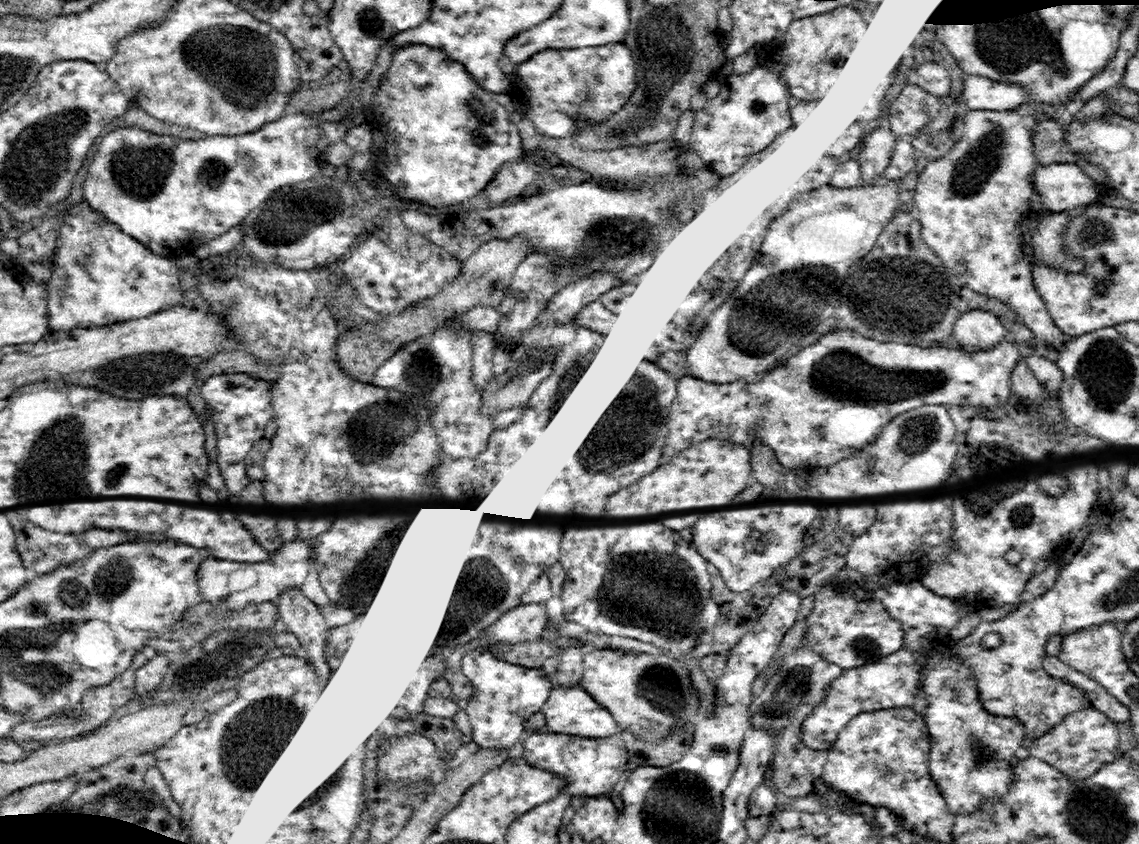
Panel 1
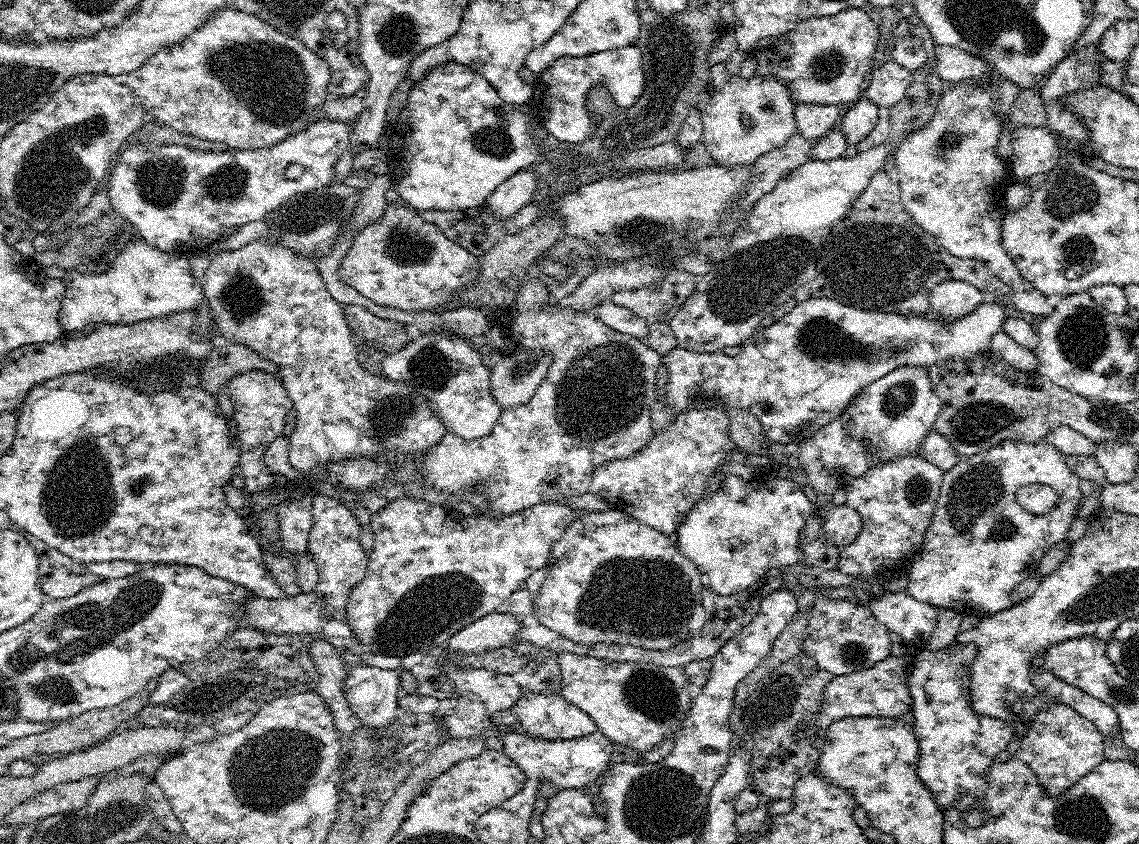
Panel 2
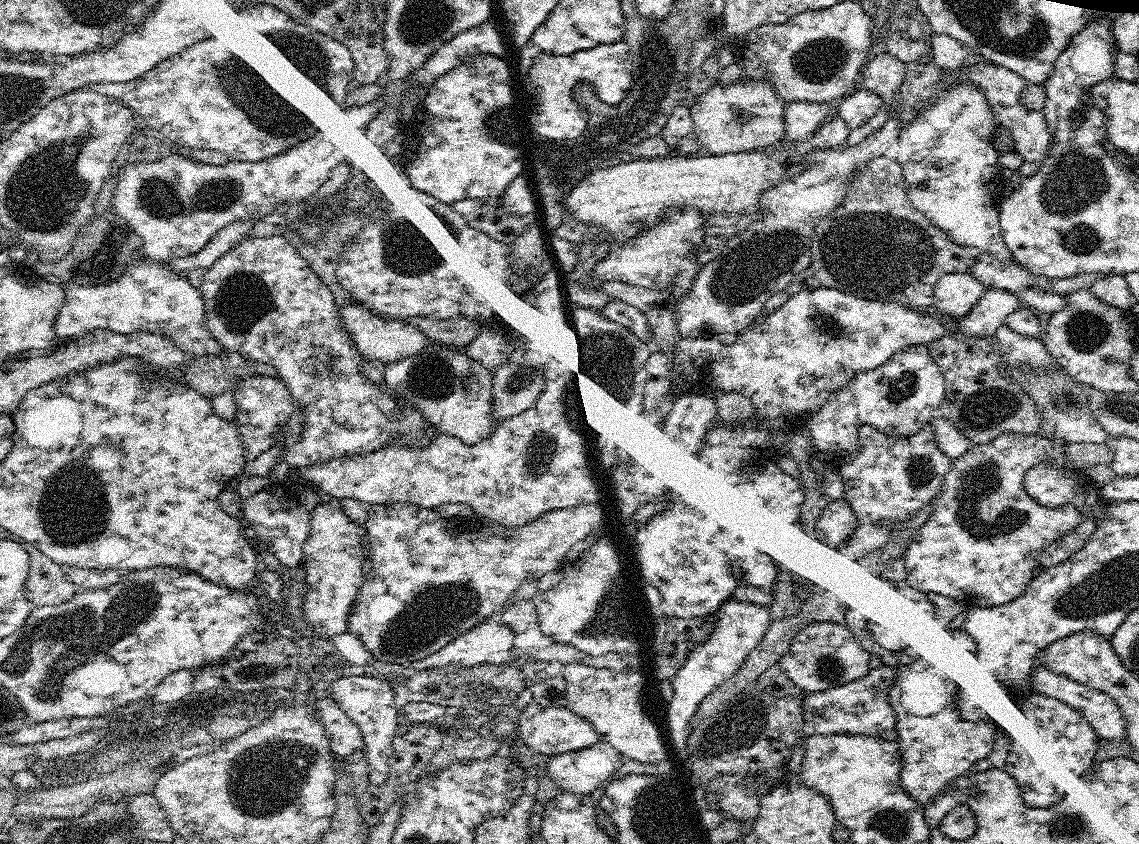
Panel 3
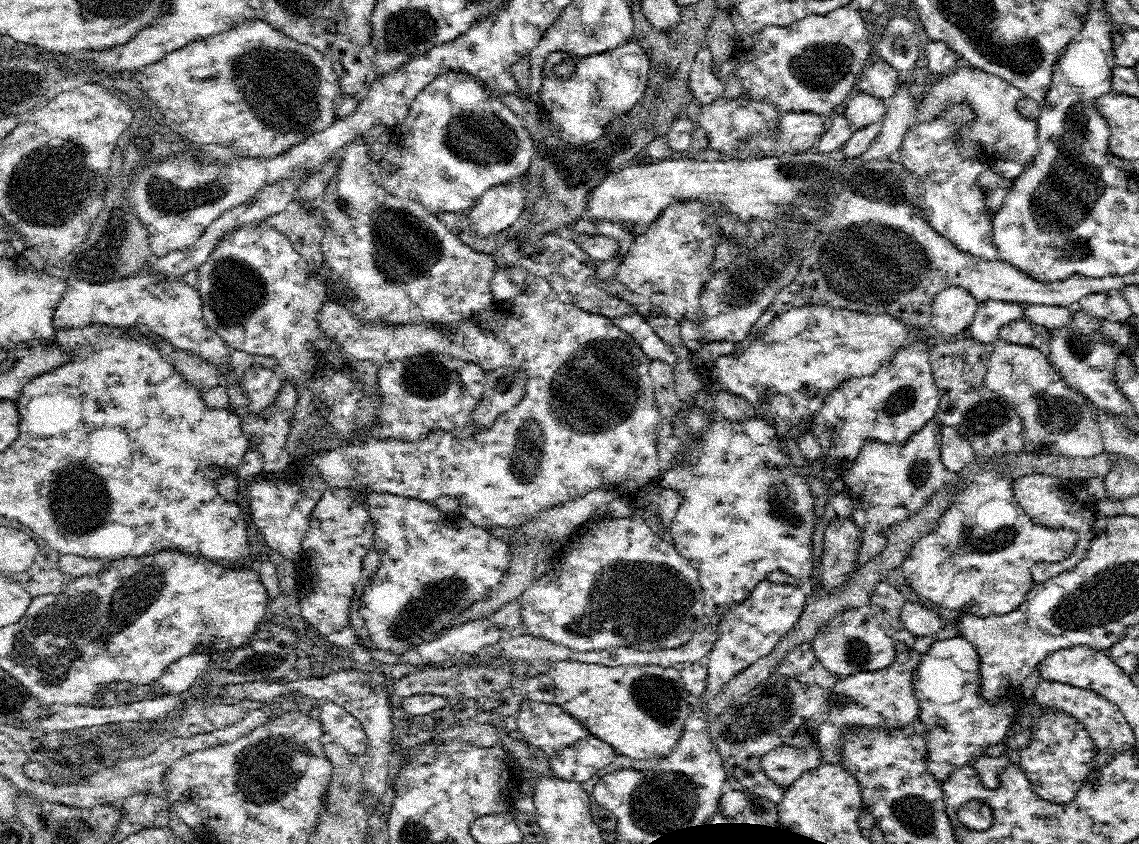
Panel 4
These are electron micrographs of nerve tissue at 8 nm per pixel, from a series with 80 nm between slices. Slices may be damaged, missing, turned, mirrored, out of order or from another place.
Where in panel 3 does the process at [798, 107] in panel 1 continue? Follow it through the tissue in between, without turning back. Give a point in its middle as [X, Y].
[802, 119]

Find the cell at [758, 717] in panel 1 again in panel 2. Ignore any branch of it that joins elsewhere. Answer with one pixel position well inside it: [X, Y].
[775, 724]

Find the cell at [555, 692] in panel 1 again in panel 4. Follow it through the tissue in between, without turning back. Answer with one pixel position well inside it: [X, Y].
[544, 726]

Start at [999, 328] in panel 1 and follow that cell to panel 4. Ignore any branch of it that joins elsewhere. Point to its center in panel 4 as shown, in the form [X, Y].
[953, 309]

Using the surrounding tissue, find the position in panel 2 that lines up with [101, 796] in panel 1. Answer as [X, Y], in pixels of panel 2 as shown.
[105, 809]

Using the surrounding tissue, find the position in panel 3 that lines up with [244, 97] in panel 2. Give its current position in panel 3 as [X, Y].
[242, 105]

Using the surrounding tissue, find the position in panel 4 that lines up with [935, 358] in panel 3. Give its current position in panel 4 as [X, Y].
[931, 369]

